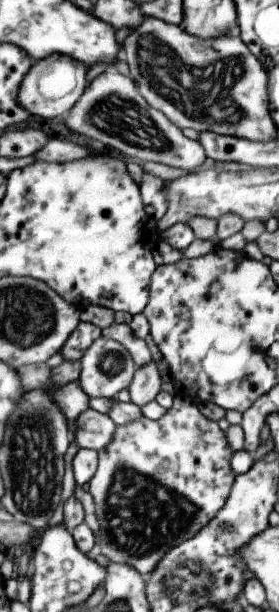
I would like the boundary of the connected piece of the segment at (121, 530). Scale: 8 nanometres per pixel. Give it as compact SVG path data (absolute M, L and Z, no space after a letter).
M172 397L173 404L169 410L158 420L148 420L143 416L136 421L123 426L115 426L115 432L110 444L103 450L97 452L97 468L88 484L88 493L93 499L95 514L99 521L99 534L96 536L96 546L100 549L102 556L108 559L109 563L131 565L140 575L152 573L157 566L158 560L170 547L190 539L198 533L225 504L230 488L232 487L235 474L230 468L230 459L234 452L228 446L224 432L217 426L217 422L207 420L197 409L198 405L187 398Z

